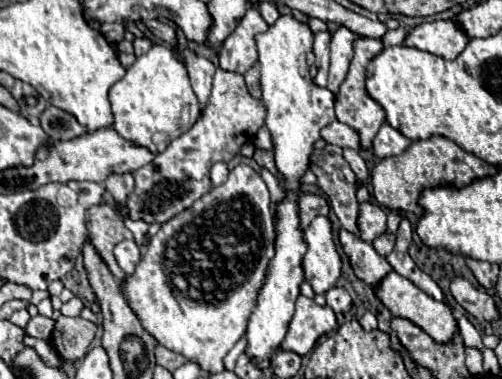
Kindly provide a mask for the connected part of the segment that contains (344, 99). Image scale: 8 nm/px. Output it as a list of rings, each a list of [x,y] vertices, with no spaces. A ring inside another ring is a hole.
[[[356,38],[354,42],[354,58],[350,62],[350,72],[346,76],[346,80],[340,86],[340,92],[336,96],[336,116],[340,122],[348,124],[350,128],[354,128],[360,134],[362,140],[362,148],[370,148],[376,132],[380,130],[380,126],[384,124],[384,110],[368,96],[366,88],[364,88],[364,78],[366,78],[366,64],[370,62],[370,58],[374,58],[378,52],[382,50],[382,42],[374,40],[374,38]]]

